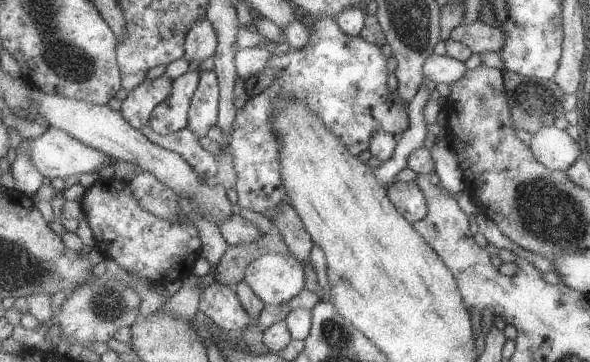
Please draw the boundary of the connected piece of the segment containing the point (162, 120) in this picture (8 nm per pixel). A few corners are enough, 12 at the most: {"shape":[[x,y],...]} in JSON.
{"shape":[[195,69],[174,80],[173,94],[151,112],[161,136],[189,127],[200,86]]}

